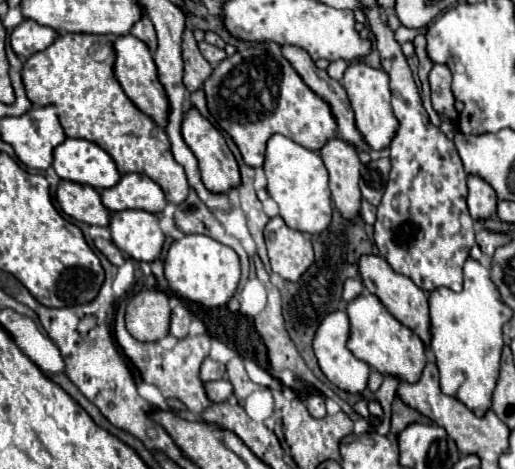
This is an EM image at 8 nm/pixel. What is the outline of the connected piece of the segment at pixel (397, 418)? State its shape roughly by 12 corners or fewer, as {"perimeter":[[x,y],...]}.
{"perimeter":[[400,398],[392,402],[392,432],[426,418]]}

